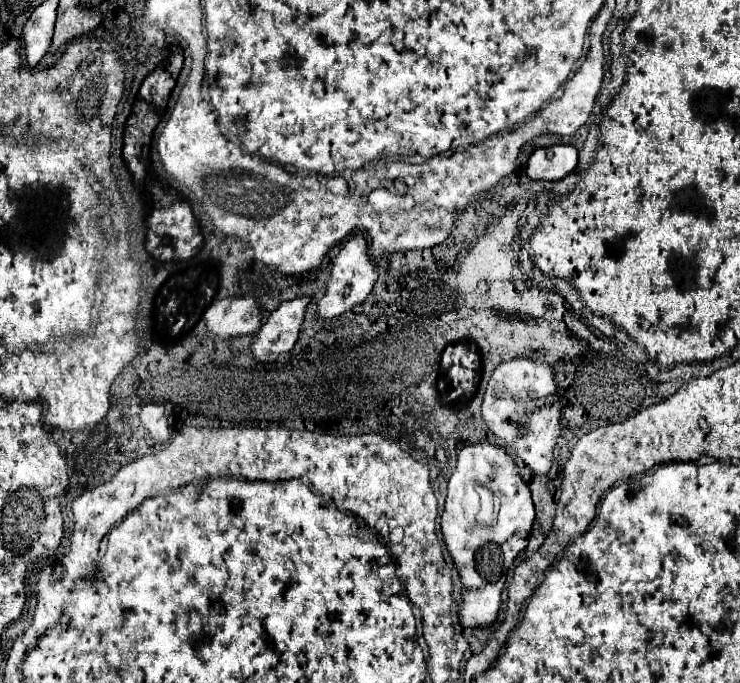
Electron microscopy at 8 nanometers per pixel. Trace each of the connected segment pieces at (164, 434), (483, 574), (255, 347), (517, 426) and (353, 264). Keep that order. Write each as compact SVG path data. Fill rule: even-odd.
M146 404L140 412L140 424L156 442L162 444L168 440L168 422L166 422L162 406Z
M488 442L474 444L462 448L458 454L458 464L454 474L448 480L448 496L446 508L442 514L442 534L446 548L458 568L458 574L464 584L464 598L460 606L460 624L464 628L482 628L492 626L498 618L502 588L506 582L506 564L512 566L514 558L528 544L528 534L534 522L534 506L530 498L530 490L518 474L518 466L514 460L498 446ZM476 482L488 488L498 500L498 520L494 526L482 526L476 520L464 518L464 486Z
M310 298L284 302L268 316L268 320L252 336L250 350L258 362L274 362L282 352L290 352L294 348L308 302Z
M514 358L496 366L482 404L482 418L492 434L502 442L502 446L514 456L524 460L524 464L534 474L546 474L552 466L552 448L560 434L560 396L556 392L556 380L552 374L552 366L536 364L528 358Z
M356 234L356 246L342 246L338 256L334 258L330 278L326 282L326 292L318 302L318 316L324 320L332 320L352 310L356 304L362 304L366 296L370 294L376 278L378 278L376 266L372 264L372 260L366 254L366 240L362 234Z

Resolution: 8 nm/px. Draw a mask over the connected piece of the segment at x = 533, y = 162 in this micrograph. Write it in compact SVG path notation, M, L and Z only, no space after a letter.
M574 146L538 148L528 160L526 174L532 180L562 180L574 172L576 164L578 152Z

